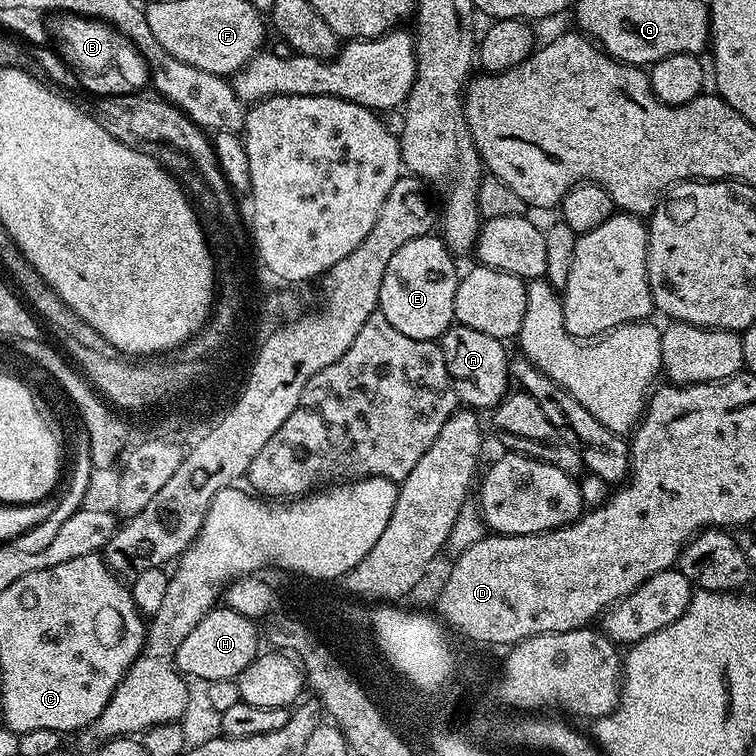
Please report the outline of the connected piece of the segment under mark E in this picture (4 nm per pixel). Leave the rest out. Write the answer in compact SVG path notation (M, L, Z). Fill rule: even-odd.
M439 235L410 238L406 246L400 247L390 257L390 263L386 266L380 291L379 315L384 316L394 330L402 330L406 338L439 341L456 318L454 294L458 271L455 263L457 261Z

